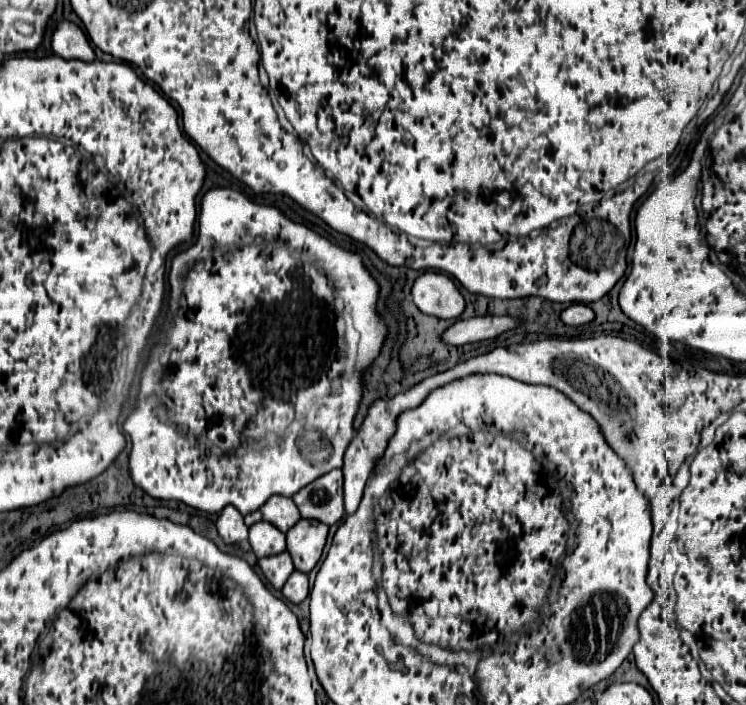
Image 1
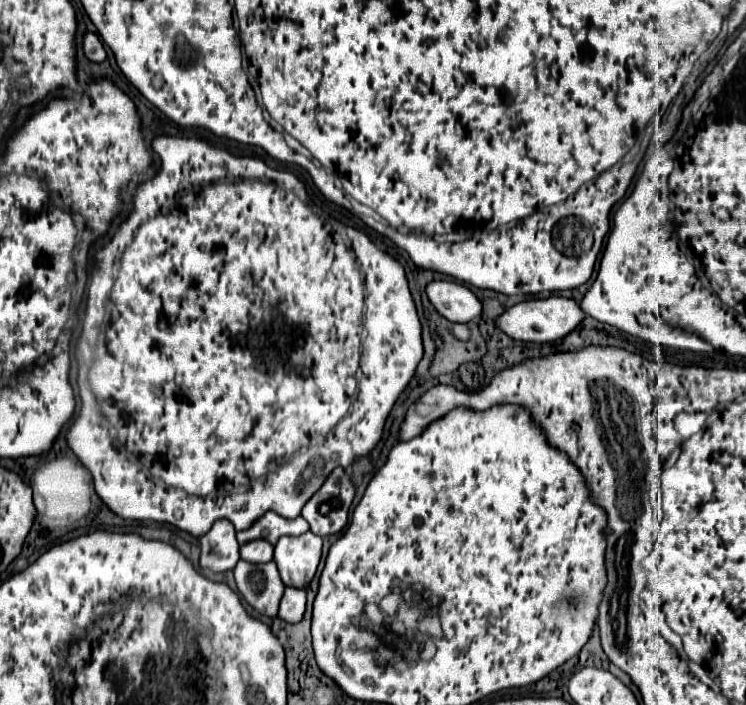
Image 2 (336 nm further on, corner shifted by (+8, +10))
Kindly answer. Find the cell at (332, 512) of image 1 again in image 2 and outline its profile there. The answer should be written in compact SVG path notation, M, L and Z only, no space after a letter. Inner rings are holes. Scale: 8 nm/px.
M337 467L321 489L305 503L301 517L309 523L311 531L315 535L331 535L339 533L347 523L347 513L351 507L351 501L355 497L355 483L351 479L351 473L343 467Z

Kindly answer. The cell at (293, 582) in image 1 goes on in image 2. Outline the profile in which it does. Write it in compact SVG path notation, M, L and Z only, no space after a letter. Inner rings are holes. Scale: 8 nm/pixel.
M285 587L283 599L279 603L279 617L287 623L301 621L305 613L305 589L297 587Z

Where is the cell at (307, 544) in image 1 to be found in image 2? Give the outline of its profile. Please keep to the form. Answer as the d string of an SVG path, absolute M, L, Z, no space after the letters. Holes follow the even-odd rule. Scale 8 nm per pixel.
M307 531L299 537L281 537L275 545L273 561L285 585L305 589L313 579L321 559L321 537Z

